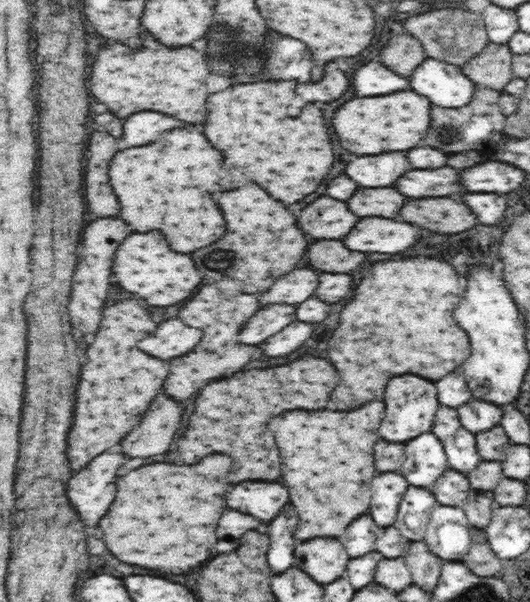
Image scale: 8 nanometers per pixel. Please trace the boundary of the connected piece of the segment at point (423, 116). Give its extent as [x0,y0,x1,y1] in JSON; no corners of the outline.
[332,91,430,155]

